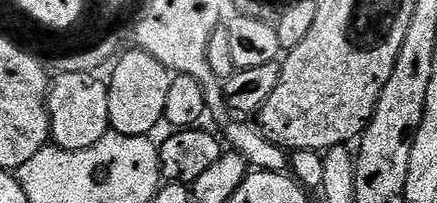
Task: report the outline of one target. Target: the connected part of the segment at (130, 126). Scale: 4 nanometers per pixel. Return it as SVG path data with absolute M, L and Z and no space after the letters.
M131 47L131 52L123 51L121 55L113 61L112 69L114 73L108 76L108 118L111 129L120 134L129 136L150 136L153 128L163 123L164 106L168 102L168 86L170 85L171 69L165 68L152 54L142 51L141 48Z

